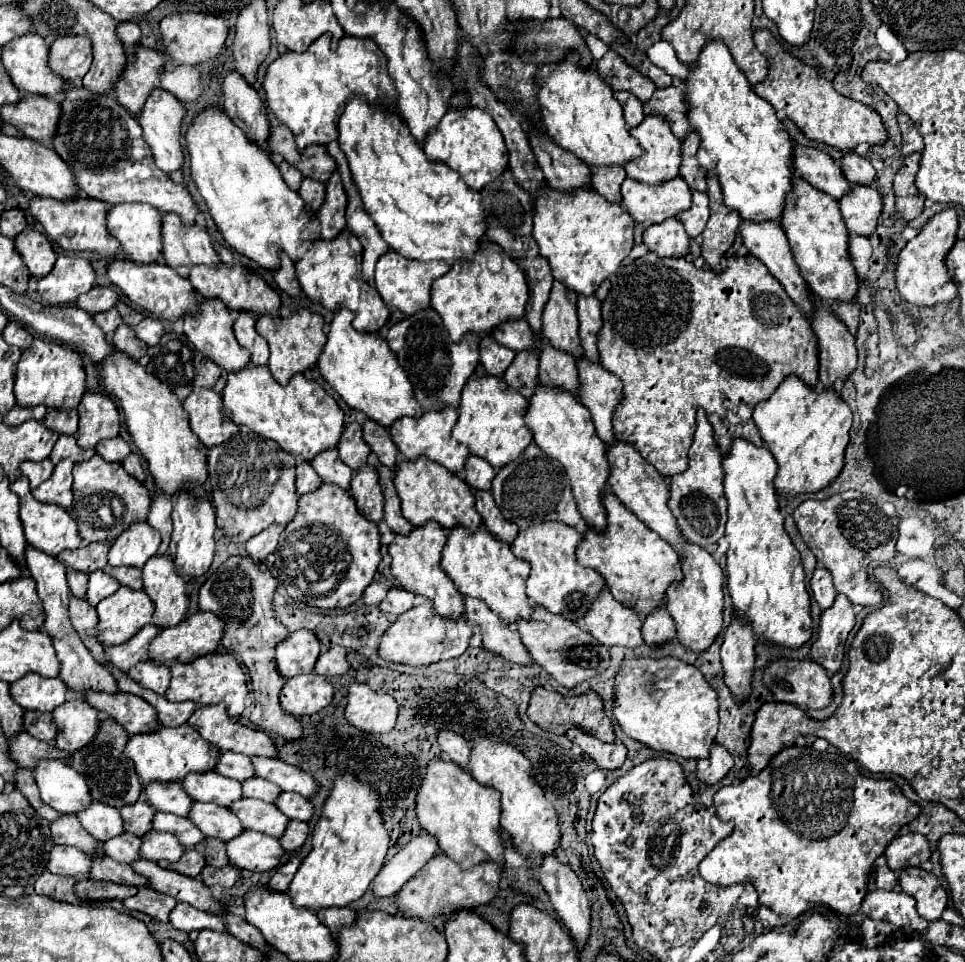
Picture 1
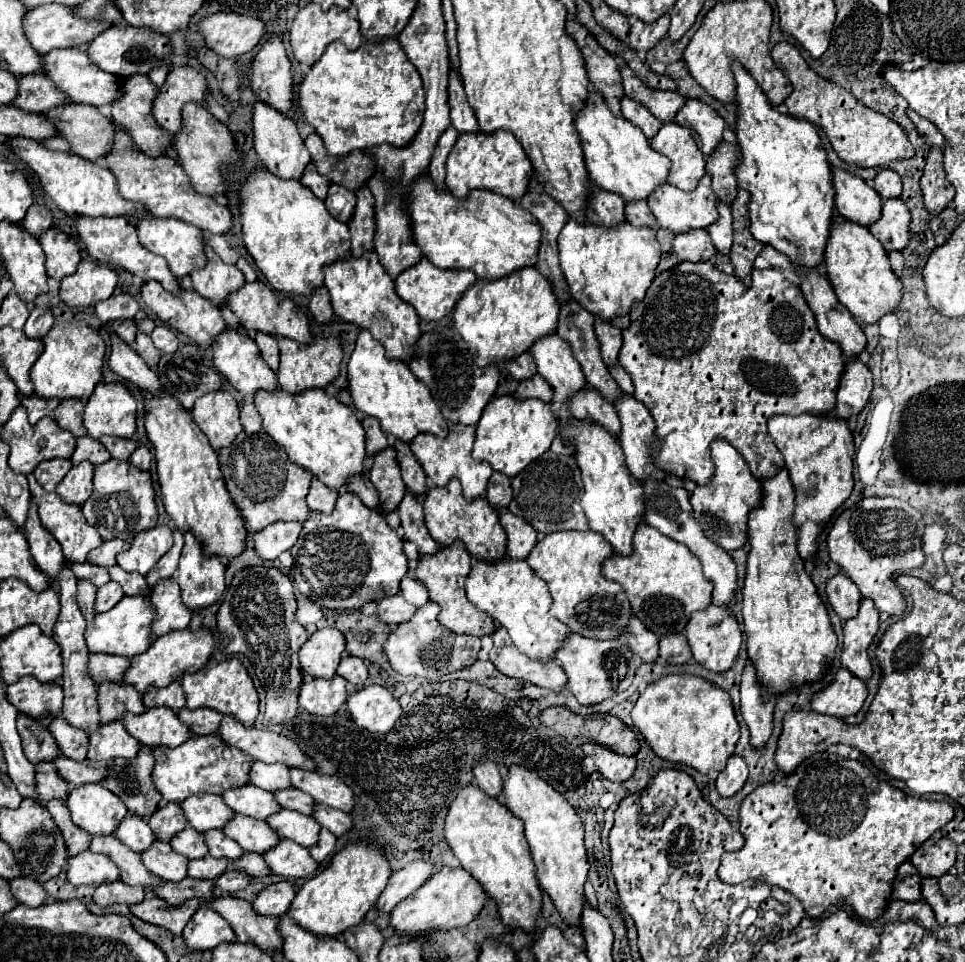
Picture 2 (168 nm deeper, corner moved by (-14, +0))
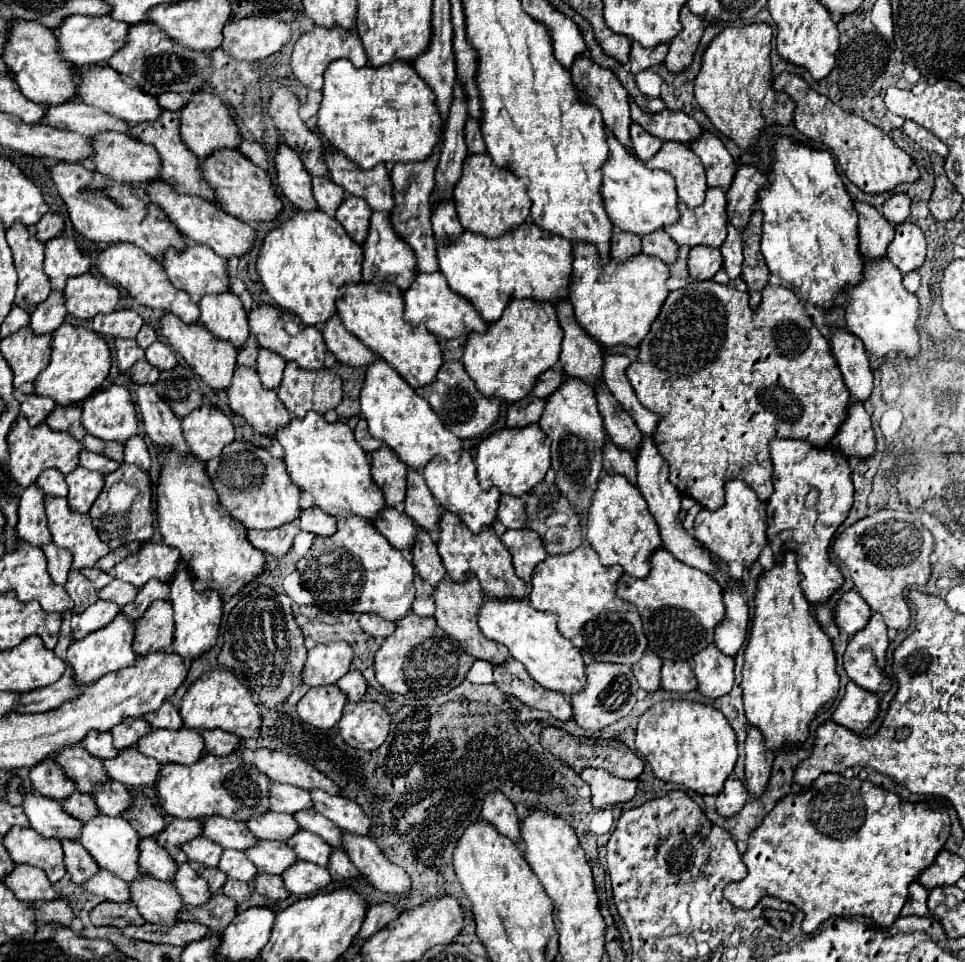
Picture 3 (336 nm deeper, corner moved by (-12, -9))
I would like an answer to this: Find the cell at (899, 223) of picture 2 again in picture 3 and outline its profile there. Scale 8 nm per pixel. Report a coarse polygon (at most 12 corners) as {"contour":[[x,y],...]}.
{"contour":[[914,223],[896,227],[886,255],[902,275],[926,259],[926,239]]}

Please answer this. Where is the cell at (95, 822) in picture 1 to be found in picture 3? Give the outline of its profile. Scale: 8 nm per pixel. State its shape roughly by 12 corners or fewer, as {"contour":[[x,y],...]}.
{"contour":[[154,839],[140,841],[140,869],[172,881],[178,865]]}

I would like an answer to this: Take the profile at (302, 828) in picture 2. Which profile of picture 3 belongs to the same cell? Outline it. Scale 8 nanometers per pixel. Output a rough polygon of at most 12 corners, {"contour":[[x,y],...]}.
{"contour":[[302,829],[288,841],[298,859],[328,865],[332,847]]}

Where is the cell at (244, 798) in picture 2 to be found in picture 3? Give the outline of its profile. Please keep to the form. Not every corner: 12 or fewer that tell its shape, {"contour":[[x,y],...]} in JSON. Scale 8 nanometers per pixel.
{"contour":[[268,811],[246,825],[264,841],[288,841],[300,831],[292,815]]}

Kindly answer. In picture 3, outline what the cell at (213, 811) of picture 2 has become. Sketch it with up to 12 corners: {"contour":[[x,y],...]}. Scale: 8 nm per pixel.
{"contour":[[206,819],[204,837],[224,849],[246,851],[258,843],[246,823]]}

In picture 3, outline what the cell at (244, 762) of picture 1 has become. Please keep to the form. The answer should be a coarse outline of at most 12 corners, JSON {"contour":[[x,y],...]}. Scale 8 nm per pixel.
{"contour":[[272,783],[272,811],[294,815],[312,807],[308,791]]}

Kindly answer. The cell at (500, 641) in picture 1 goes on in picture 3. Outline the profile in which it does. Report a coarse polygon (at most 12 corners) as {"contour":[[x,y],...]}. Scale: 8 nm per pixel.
{"contour":[[512,657],[494,669],[496,687],[524,705],[572,719],[570,701],[536,687]]}

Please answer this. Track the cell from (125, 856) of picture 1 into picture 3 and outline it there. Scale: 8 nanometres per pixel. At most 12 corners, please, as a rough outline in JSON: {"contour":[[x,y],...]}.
{"contour":[[188,863],[178,865],[172,885],[190,907],[212,899],[208,881]]}

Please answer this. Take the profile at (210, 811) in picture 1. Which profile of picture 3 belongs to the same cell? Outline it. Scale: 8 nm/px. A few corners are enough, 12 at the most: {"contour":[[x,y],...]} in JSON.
{"contour":[[260,841],[246,855],[262,873],[282,875],[298,861],[286,843]]}

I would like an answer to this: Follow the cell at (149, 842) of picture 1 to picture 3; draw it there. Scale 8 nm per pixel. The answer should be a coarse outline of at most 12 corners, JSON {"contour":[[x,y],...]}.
{"contour":[[206,837],[184,843],[190,861],[218,867],[222,847]]}

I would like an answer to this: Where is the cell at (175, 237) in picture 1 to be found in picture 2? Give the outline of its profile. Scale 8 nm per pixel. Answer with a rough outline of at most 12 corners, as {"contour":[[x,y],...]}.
{"contour":[[204,238],[206,266],[190,272],[198,294],[220,306],[244,284]]}

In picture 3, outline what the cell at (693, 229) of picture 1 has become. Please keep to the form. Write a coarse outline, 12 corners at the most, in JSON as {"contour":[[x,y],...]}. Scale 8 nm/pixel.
{"contour":[[728,225],[724,247],[724,269],[730,279],[742,273],[740,231]]}

